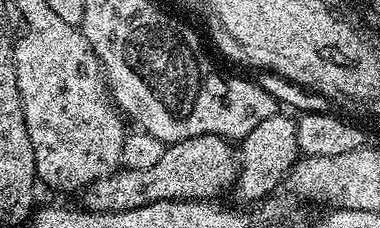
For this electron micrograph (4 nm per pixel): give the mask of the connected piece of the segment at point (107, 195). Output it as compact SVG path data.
M202 134L194 138L179 140L177 144L167 145L162 158L158 158L158 162L154 162L154 166L146 166L146 170L121 167L110 175L103 176L92 184L86 185L82 190L83 207L89 212L125 212L126 210L138 210L138 206L150 206L154 202L166 202L167 200L212 202L220 198L216 196L222 195L223 192L231 193L236 187L236 179L239 176L240 162L237 149L225 137Z

